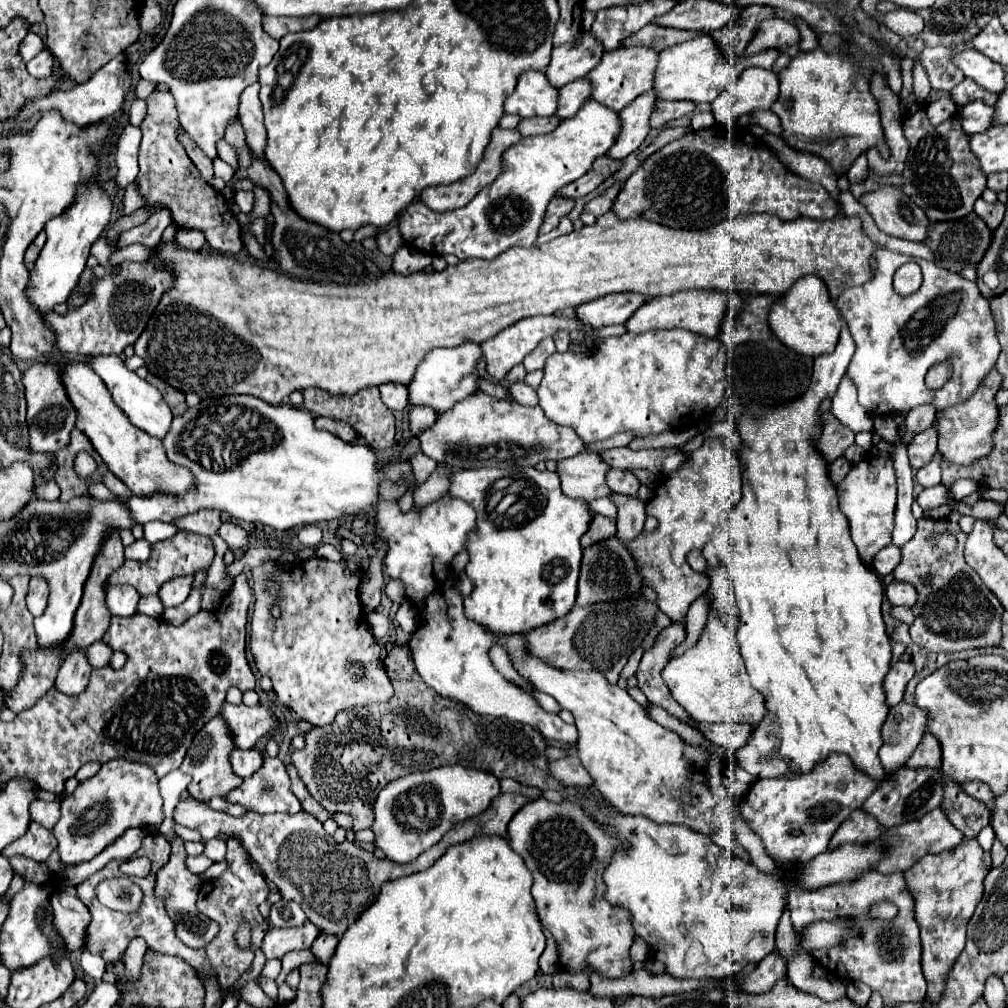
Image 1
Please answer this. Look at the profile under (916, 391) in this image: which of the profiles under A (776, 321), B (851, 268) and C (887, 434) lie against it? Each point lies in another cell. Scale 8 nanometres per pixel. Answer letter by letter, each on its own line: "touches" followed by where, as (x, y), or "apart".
A: touches (839, 312)
B: touches (864, 282)
C: touches (884, 415)

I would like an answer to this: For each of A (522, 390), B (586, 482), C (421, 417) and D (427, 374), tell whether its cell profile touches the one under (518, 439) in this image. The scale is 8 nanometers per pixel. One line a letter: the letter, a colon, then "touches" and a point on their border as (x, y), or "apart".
A: touches (522, 404)
B: touches (572, 456)
C: touches (428, 426)
D: touches (457, 401)

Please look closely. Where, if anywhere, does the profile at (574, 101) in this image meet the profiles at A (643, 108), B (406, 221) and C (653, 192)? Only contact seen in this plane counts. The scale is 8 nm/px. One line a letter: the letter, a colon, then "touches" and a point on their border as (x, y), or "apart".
A: apart
B: touches (578, 110)
C: apart

